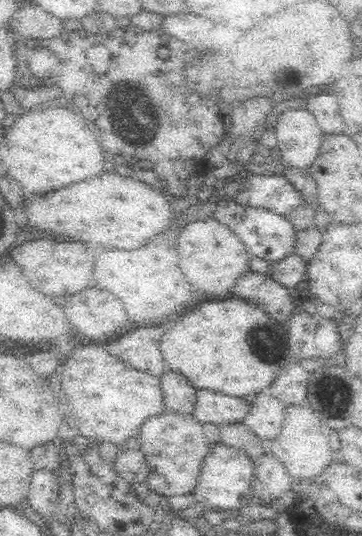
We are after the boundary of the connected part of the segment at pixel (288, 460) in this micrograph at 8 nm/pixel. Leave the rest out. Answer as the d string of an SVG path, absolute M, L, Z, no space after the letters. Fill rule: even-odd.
M292 408L292 412L296 412L296 416L292 414L292 420L284 420L284 428L278 434L276 440L267 444L267 451L269 454L276 456L282 466L286 468L286 472L292 478L300 478L302 481L313 481L318 476L324 474L325 470L330 467L332 460L336 458L336 445L330 446L328 444L328 432L332 434L332 430L328 426L324 426L320 422L320 418L308 410L308 408Z

